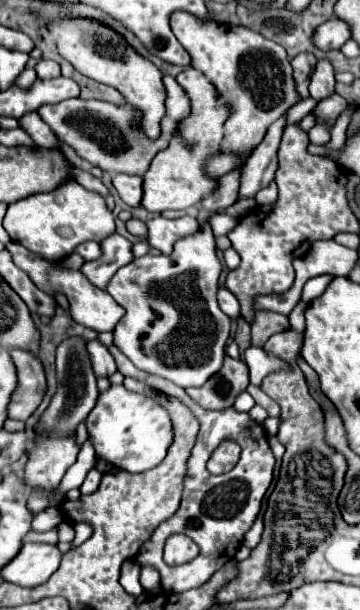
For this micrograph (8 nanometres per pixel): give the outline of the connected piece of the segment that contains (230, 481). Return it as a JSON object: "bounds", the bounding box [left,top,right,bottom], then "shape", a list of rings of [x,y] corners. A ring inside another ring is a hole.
{"bounds":[108,346,274,594],"shape":[[[108,346],[108,350],[116,360],[118,372],[122,372],[124,376],[130,376],[130,378],[138,378],[140,382],[146,382],[150,388],[154,388],[154,390],[158,390],[166,396],[178,398],[182,404],[186,404],[192,410],[192,414],[200,422],[200,432],[198,432],[194,450],[188,458],[188,472],[186,472],[186,478],[184,478],[184,494],[182,494],[180,508],[176,510],[176,514],[172,518],[168,518],[166,522],[162,522],[156,528],[156,532],[140,548],[138,558],[136,558],[140,566],[154,566],[160,572],[160,584],[166,592],[180,594],[180,592],[198,588],[204,582],[208,582],[216,570],[220,570],[226,562],[230,562],[234,558],[238,546],[242,544],[244,534],[250,530],[250,526],[254,524],[254,520],[260,512],[262,498],[266,494],[266,488],[272,482],[272,472],[274,472],[274,454],[268,446],[268,436],[266,436],[262,424],[254,422],[248,412],[238,412],[234,408],[204,410],[202,406],[194,404],[194,400],[180,386],[168,382],[166,378],[152,376],[152,374],[146,374],[146,372],[138,370],[116,346]],[[224,438],[232,438],[242,446],[240,462],[236,464],[236,472],[222,474],[222,476],[212,476],[206,470],[206,462],[208,462],[212,450]],[[216,486],[218,486],[218,492],[212,492]],[[172,534],[190,536],[198,544],[200,556],[196,556],[192,562],[182,564],[182,566],[168,566],[162,560],[162,550],[164,550],[164,542]]]}

